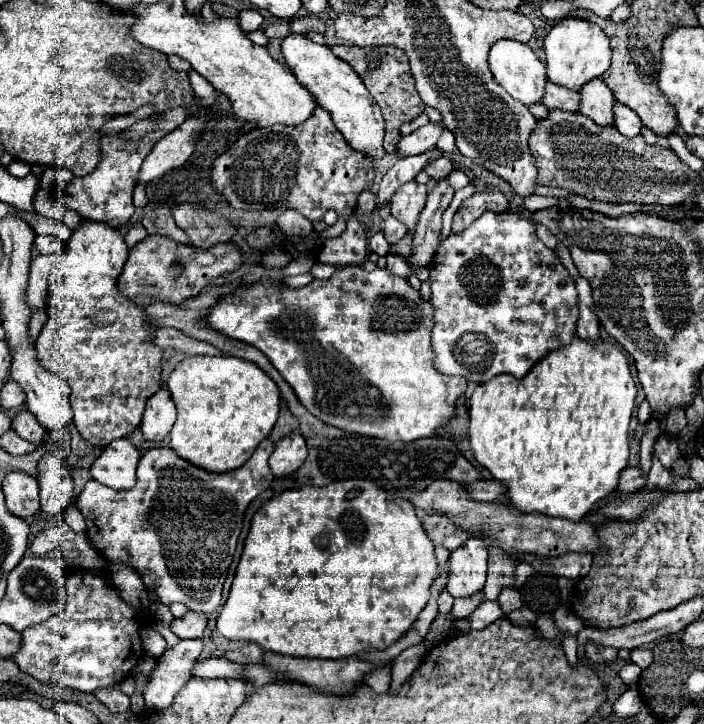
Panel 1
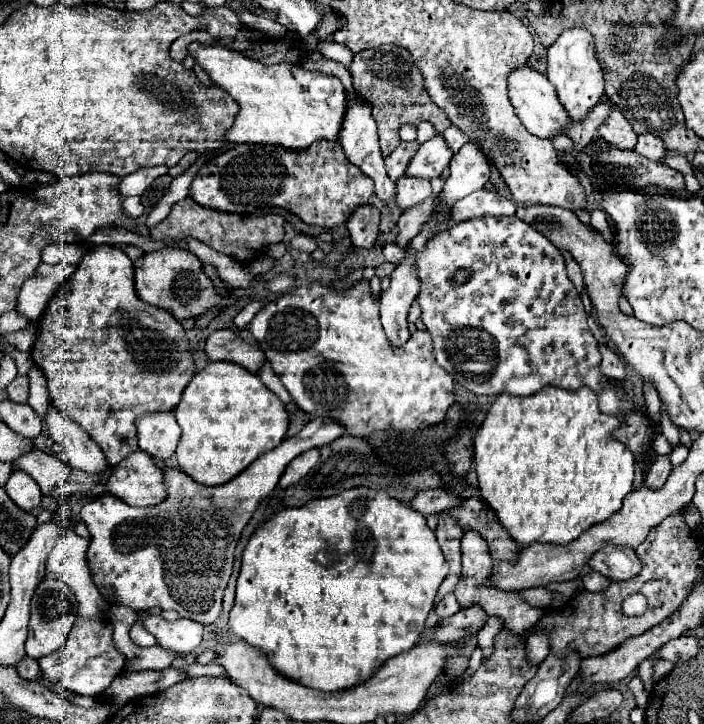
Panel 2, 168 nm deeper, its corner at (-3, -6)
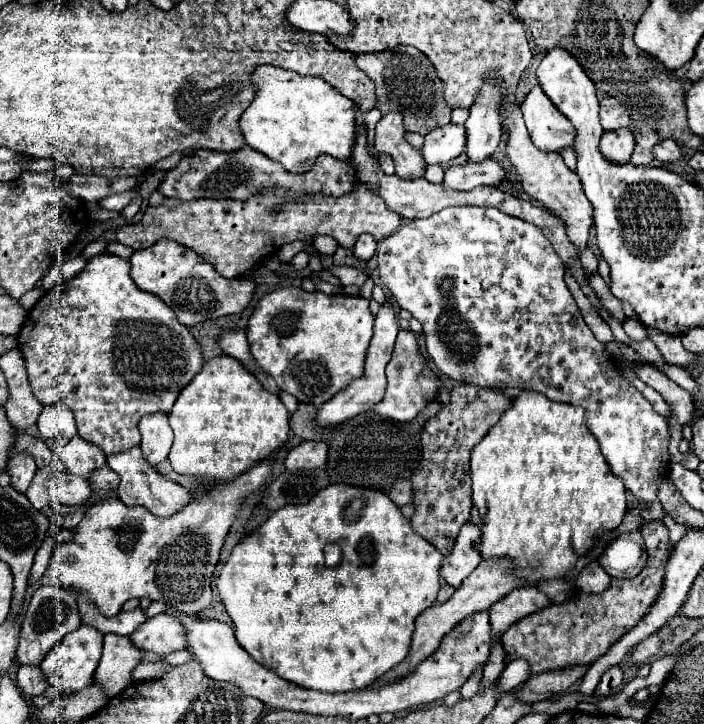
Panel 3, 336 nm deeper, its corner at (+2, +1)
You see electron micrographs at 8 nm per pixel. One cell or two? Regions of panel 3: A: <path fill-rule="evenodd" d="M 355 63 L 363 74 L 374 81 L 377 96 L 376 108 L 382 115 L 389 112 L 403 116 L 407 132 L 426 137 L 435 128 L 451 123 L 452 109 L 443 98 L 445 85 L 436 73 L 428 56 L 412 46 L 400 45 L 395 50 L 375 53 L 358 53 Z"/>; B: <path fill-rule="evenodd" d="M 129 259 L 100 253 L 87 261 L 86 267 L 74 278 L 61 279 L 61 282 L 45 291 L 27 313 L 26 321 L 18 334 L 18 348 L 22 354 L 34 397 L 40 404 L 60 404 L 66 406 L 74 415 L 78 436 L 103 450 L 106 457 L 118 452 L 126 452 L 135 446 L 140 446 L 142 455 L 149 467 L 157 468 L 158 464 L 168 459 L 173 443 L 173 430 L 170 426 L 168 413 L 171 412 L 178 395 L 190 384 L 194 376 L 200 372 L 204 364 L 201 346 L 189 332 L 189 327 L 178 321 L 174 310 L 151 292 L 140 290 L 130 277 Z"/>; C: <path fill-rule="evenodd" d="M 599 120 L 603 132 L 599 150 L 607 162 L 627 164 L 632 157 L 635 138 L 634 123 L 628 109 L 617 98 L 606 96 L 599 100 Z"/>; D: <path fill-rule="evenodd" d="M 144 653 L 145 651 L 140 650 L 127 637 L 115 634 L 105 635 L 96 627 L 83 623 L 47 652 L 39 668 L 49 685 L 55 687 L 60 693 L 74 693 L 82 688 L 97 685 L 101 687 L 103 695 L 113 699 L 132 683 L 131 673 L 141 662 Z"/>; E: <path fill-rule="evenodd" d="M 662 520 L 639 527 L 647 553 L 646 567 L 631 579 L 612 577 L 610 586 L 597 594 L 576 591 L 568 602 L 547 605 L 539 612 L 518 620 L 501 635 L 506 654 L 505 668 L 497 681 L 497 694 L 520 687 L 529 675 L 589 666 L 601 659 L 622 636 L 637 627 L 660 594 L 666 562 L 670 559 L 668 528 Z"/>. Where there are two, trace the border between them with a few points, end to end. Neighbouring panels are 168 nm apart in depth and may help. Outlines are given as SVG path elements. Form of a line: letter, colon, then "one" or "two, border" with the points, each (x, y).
A: one
B: two, border (167, 414), (163, 412), (149, 413), (138, 421), (139, 445)
C: two, border (605, 131), (625, 127), (632, 132)
D: two, border (105, 635), (102, 638), (101, 656), (92, 678), (93, 684)
E: two, border (506, 662), (521, 658), (526, 663), (529, 674)

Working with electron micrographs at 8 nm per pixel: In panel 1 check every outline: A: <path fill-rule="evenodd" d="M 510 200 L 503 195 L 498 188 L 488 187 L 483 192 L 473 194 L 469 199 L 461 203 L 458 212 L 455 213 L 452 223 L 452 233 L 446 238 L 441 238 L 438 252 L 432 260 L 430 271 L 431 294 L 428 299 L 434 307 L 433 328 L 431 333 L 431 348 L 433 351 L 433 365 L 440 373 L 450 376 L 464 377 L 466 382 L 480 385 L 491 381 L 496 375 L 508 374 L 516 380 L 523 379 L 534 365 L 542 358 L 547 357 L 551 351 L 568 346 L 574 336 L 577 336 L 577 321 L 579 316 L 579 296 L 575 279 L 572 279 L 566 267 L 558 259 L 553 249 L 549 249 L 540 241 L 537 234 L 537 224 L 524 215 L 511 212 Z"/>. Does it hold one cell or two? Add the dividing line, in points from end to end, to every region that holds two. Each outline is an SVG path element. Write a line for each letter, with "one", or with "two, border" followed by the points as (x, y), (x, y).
A: two, border (510, 209), (501, 212), (486, 211), (463, 229), (452, 233)

